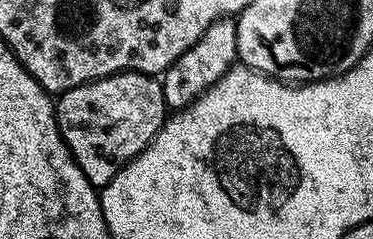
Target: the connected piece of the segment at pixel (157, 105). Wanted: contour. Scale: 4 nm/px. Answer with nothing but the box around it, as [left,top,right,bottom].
[54,71,166,187]

